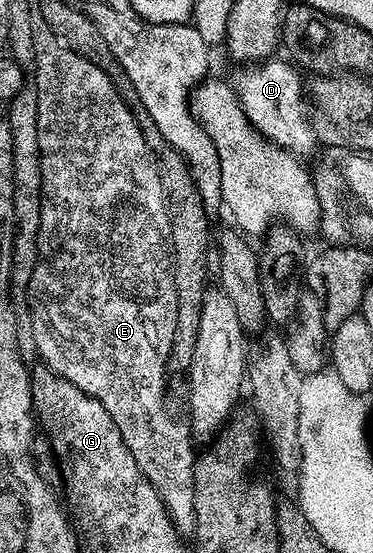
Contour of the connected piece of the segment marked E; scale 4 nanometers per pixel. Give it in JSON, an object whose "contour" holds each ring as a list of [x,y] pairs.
{"contour":[[[36,17],[36,20],[35,20],[35,64],[34,64],[34,67],[33,67],[33,73],[35,73],[35,79],[33,79],[33,85],[34,85],[34,87],[35,87],[35,91],[36,91],[36,92],[37,92],[37,140],[38,140],[38,141],[39,141],[39,155],[40,155],[40,156],[42,156],[42,158],[43,158],[43,159],[42,159],[42,160],[41,160],[41,188],[42,188],[42,189],[43,189],[43,199],[42,199],[42,200],[41,200],[41,218],[40,218],[40,220],[39,220],[39,235],[38,235],[38,236],[37,236],[37,248],[38,248],[38,249],[39,249],[39,260],[38,260],[38,262],[36,262],[36,263],[35,263],[35,271],[34,271],[34,272],[33,272],[33,276],[32,276],[32,277],[31,277],[31,283],[30,283],[30,284],[29,284],[29,288],[28,288],[28,289],[27,289],[27,303],[28,303],[28,304],[29,304],[29,308],[30,308],[30,309],[31,309],[31,323],[32,323],[32,324],[33,324],[33,331],[35,331],[35,332],[36,332],[36,344],[37,344],[37,348],[38,348],[38,349],[39,349],[39,353],[38,353],[38,357],[39,357],[39,358],[40,358],[40,359],[41,359],[41,362],[42,362],[42,365],[45,365],[45,366],[48,366],[48,368],[50,368],[50,370],[52,370],[52,371],[53,371],[53,372],[54,372],[54,374],[56,374],[56,375],[57,375],[57,377],[59,377],[59,378],[64,378],[64,379],[65,379],[65,380],[69,380],[69,384],[73,384],[73,385],[74,385],[74,386],[76,386],[76,387],[77,387],[77,388],[81,388],[81,392],[85,392],[85,393],[86,393],[86,394],[88,394],[88,395],[89,395],[89,396],[93,396],[93,397],[94,397],[94,398],[96,398],[96,399],[97,399],[97,401],[98,401],[98,402],[99,402],[99,403],[101,403],[101,404],[102,404],[102,406],[103,406],[103,407],[104,407],[104,408],[105,408],[105,412],[109,412],[109,416],[113,416],[113,424],[117,424],[117,428],[118,428],[118,429],[119,429],[119,431],[120,431],[120,432],[121,432],[121,436],[122,436],[122,437],[123,437],[123,439],[124,439],[124,440],[125,440],[125,444],[126,444],[126,445],[127,445],[127,447],[128,447],[128,448],[129,448],[129,452],[130,452],[130,453],[131,453],[131,455],[132,455],[132,456],[133,456],[133,460],[137,460],[137,468],[141,468],[141,472],[142,472],[142,473],[143,473],[143,474],[144,474],[144,476],[145,476],[145,477],[147,477],[147,479],[148,479],[148,480],[149,480],[149,484],[153,484],[153,488],[154,488],[154,489],[155,489],[155,491],[156,491],[156,492],[157,492],[157,496],[161,496],[161,500],[162,500],[162,501],[163,501],[163,507],[164,507],[164,508],[166,508],[166,509],[167,509],[167,514],[168,514],[168,516],[170,516],[170,517],[171,517],[171,523],[172,523],[172,524],[174,524],[174,525],[175,525],[175,528],[176,528],[176,530],[178,530],[178,531],[179,531],[179,533],[180,533],[180,535],[183,535],[183,536],[191,536],[191,535],[194,535],[194,533],[195,533],[195,505],[194,505],[194,504],[193,504],[193,468],[194,468],[194,467],[195,467],[195,459],[196,459],[196,457],[197,457],[197,450],[194,450],[194,448],[193,448],[193,447],[191,447],[191,445],[193,445],[193,439],[192,439],[192,437],[191,437],[191,427],[190,427],[190,425],[188,425],[188,423],[187,423],[187,422],[186,422],[186,421],[184,421],[184,419],[183,419],[183,422],[182,422],[182,420],[181,420],[181,419],[179,419],[179,418],[174,418],[174,416],[173,416],[173,415],[171,415],[171,414],[170,414],[170,412],[169,412],[169,411],[167,411],[167,398],[166,398],[166,396],[165,396],[165,395],[163,395],[163,393],[165,393],[165,392],[166,392],[166,390],[167,390],[167,382],[166,382],[166,378],[167,378],[167,374],[168,374],[168,375],[169,375],[169,363],[170,363],[170,360],[171,360],[171,349],[172,349],[172,348],[173,348],[173,334],[174,334],[174,332],[175,332],[175,329],[176,329],[176,328],[177,328],[177,288],[176,288],[176,287],[175,287],[175,285],[174,285],[174,284],[173,284],[173,276],[174,276],[174,275],[175,275],[175,265],[174,265],[174,264],[173,264],[173,256],[172,256],[172,255],[171,255],[171,233],[170,233],[170,232],[169,232],[169,216],[168,216],[168,215],[167,215],[167,205],[166,205],[166,204],[165,204],[165,200],[164,200],[164,199],[163,199],[163,196],[153,196],[153,184],[155,184],[155,182],[153,182],[153,178],[149,178],[149,161],[147,161],[147,162],[139,162],[139,146],[133,146],[133,130],[131,130],[131,121],[133,121],[133,120],[129,120],[129,122],[127,122],[127,120],[125,120],[125,118],[127,118],[127,114],[123,114],[123,110],[119,110],[119,102],[117,102],[117,100],[93,100],[93,86],[95,86],[95,94],[97,94],[97,90],[99,90],[99,92],[103,92],[103,88],[105,88],[105,96],[107,96],[107,88],[109,88],[109,83],[111,83],[111,82],[112,82],[112,81],[113,81],[113,80],[105,80],[105,76],[106,76],[106,75],[107,75],[107,73],[106,73],[106,72],[105,72],[105,71],[103,71],[103,70],[102,70],[102,69],[101,69],[101,68],[97,68],[97,64],[93,64],[93,63],[92,63],[92,62],[90,62],[90,60],[88,60],[88,59],[87,59],[87,58],[83,58],[83,57],[82,57],[82,56],[80,56],[80,54],[78,54],[78,53],[77,53],[77,52],[73,52],[73,51],[72,51],[72,50],[71,50],[71,49],[70,49],[70,48],[69,48],[69,47],[67,47],[67,46],[66,46],[66,44],[65,44],[65,43],[63,43],[63,41],[62,41],[62,40],[60,40],[60,38],[58,38],[58,37],[57,37],[57,36],[53,36],[53,32],[52,32],[52,31],[51,31],[51,29],[50,29],[50,28],[49,28],[49,24],[45,24],[45,20],[44,20],[44,19],[43,19],[43,18],[40,18],[40,17]]]}

